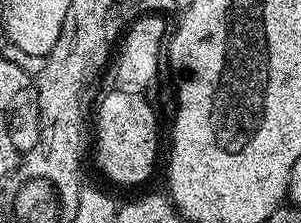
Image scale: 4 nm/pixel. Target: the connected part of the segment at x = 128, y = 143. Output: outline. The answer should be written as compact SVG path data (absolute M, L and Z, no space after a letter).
M113 88L100 101L100 110L96 113L96 161L101 171L116 185L140 185L156 169L156 156L160 153L160 129L156 126L156 113L148 100L143 93Z

